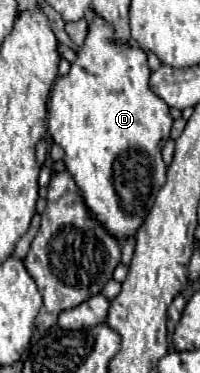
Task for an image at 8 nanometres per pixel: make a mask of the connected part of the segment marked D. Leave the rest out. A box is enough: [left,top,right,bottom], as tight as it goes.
[47,16,173,242]

